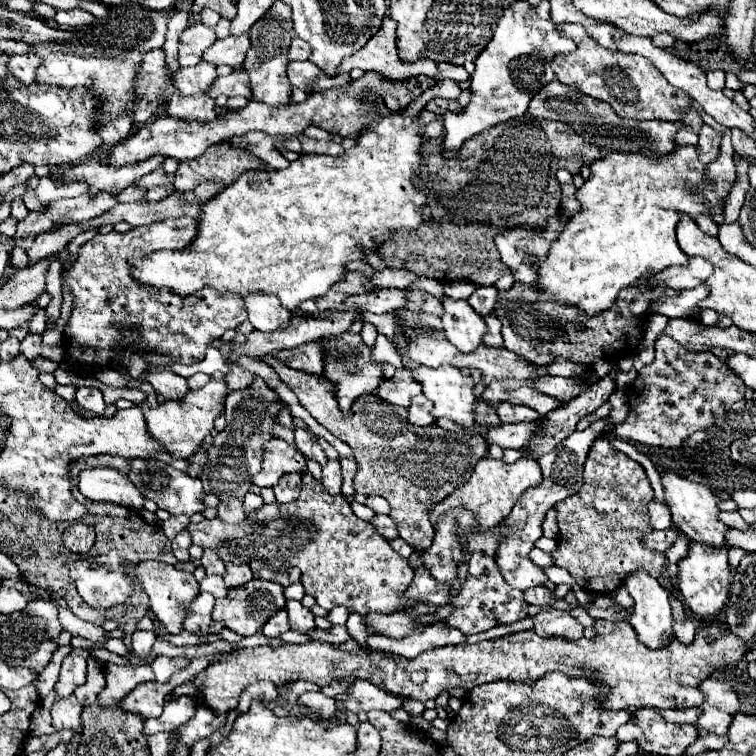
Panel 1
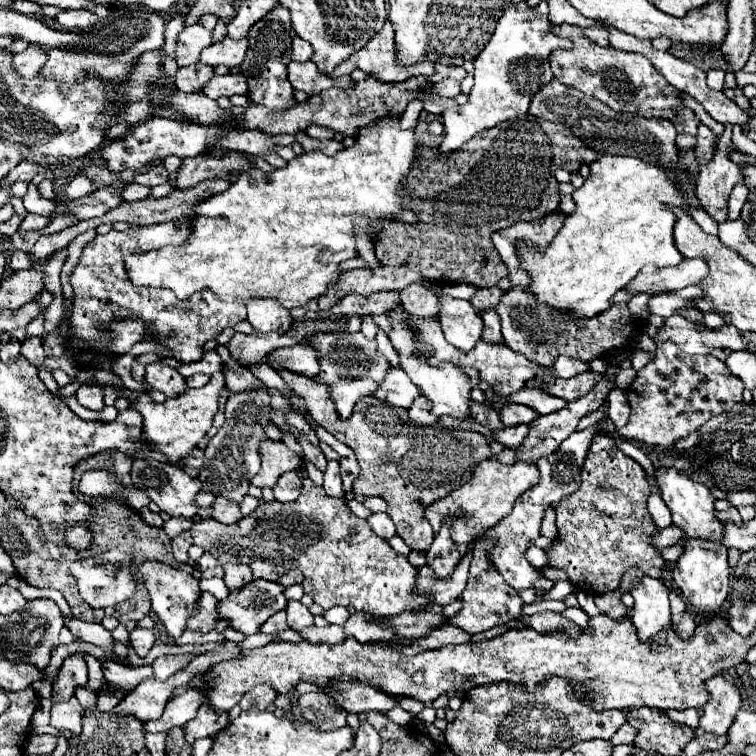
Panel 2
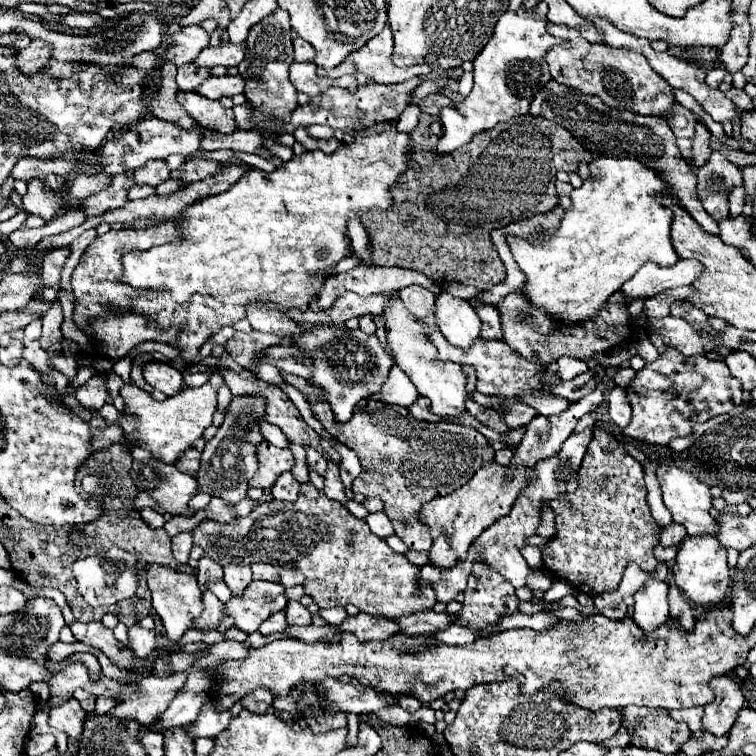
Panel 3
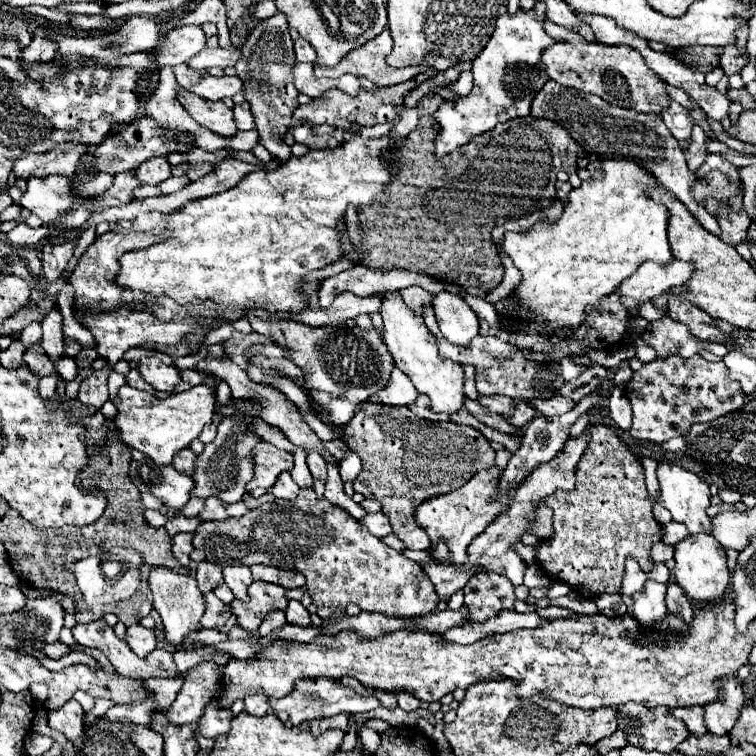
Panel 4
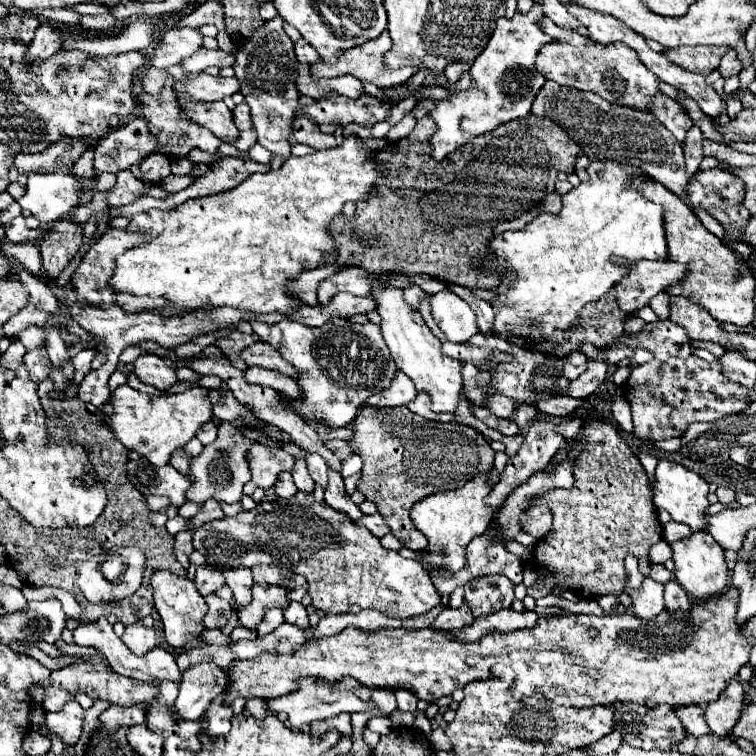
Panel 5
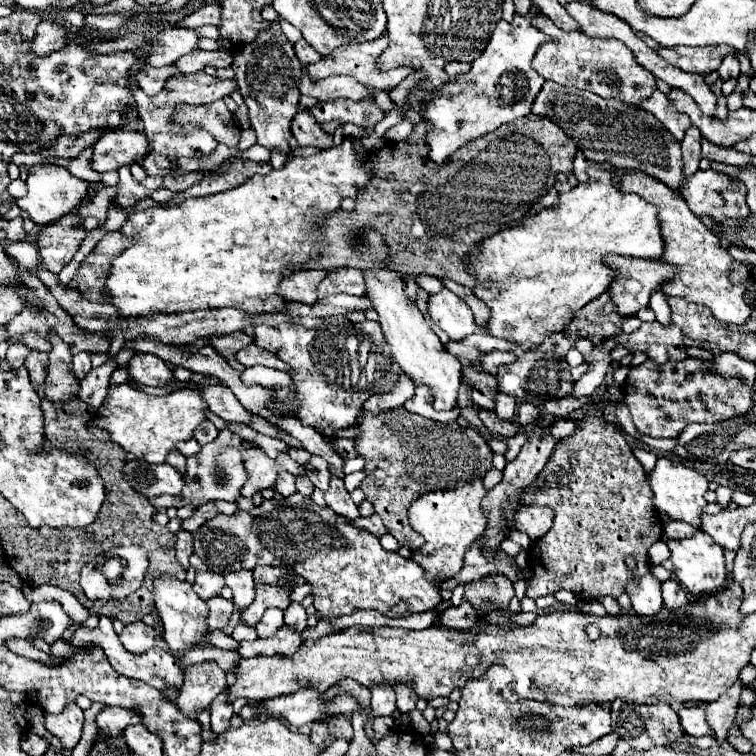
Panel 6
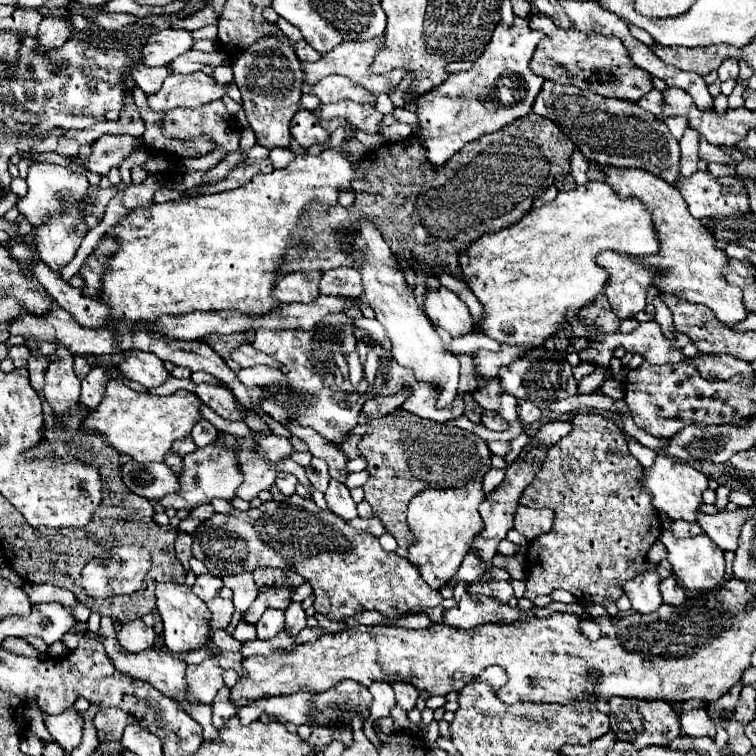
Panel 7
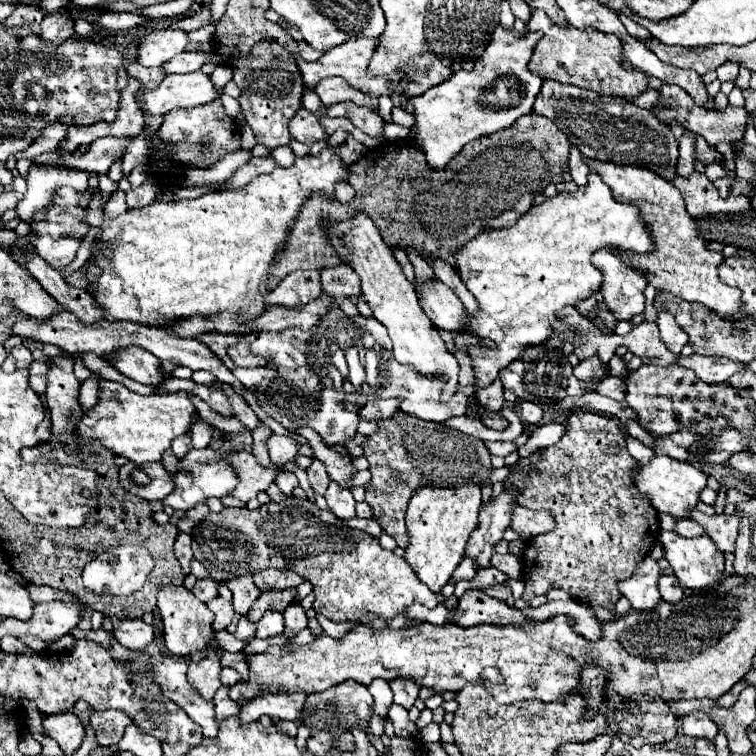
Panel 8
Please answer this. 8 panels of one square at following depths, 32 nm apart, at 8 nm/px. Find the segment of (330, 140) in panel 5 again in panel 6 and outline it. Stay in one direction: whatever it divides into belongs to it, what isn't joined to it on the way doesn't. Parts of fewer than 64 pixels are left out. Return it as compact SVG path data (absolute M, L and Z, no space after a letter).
M298 112L292 120L292 136L300 146L314 146L314 148L330 148L334 146L334 140L330 134L326 134L320 124L308 116L308 112Z

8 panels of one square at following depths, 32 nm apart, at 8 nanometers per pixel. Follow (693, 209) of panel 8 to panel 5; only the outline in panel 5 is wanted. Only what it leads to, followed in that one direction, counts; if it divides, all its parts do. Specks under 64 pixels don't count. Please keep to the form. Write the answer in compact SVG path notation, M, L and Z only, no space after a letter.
M706 170L692 178L692 184L688 186L688 196L692 206L704 208L708 214L712 214L724 228L724 240L726 242L738 242L748 226L748 210L742 206L744 200L744 182L740 182L736 176L724 172L724 170Z

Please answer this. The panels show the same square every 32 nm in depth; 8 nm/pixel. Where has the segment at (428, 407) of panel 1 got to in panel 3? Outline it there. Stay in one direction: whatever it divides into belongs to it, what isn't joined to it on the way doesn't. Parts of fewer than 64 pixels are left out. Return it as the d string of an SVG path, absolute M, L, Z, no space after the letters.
M418 396L418 400L409 407L409 411L416 420L424 420L424 422L438 422L442 420L440 416L430 412L430 400L424 396Z

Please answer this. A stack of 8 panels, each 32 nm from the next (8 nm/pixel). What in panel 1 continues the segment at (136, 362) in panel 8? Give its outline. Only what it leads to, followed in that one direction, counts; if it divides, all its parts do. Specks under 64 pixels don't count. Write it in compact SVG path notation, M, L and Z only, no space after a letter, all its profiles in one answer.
M158 366L150 370L148 382L154 386L158 394L164 396L164 400L182 400L190 390L186 378L170 372L168 368L158 368Z

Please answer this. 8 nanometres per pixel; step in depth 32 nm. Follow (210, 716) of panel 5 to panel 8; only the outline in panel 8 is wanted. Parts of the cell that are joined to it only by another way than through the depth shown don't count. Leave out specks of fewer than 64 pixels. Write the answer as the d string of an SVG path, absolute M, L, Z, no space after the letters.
M222 686L216 692L216 696L214 696L214 710L216 710L216 724L222 724L222 720L226 720L230 716L236 716L240 712L240 706L234 700L230 700L226 686Z

